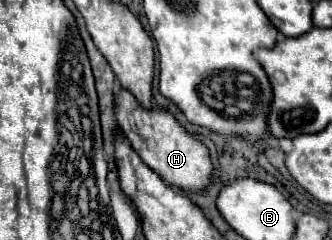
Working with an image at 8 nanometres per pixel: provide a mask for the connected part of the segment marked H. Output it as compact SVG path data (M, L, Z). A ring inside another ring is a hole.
M122 89L114 95L114 111L118 119L118 127L130 141L132 149L140 155L140 159L158 173L164 181L174 187L198 191L210 183L210 153L206 145L192 133L188 133L166 109L144 109L128 89Z

